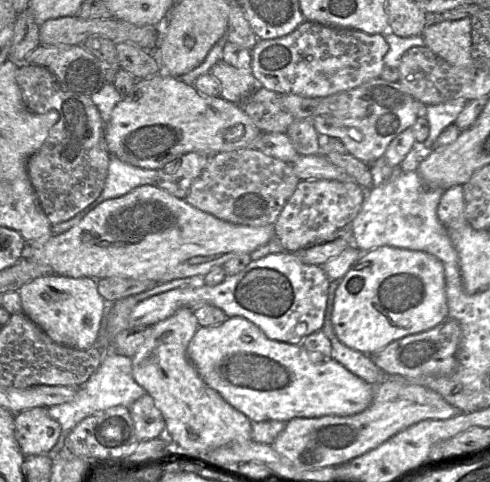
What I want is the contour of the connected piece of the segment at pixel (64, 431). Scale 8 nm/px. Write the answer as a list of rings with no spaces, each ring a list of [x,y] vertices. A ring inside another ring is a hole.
[[[116,352],[105,353],[97,371],[84,385],[78,388],[73,400],[47,408],[49,416],[61,426],[58,441],[47,455],[53,460],[64,447],[69,432],[83,419],[114,406],[130,407],[144,394],[146,394],[145,389],[134,380],[132,375],[132,357],[123,356]]]

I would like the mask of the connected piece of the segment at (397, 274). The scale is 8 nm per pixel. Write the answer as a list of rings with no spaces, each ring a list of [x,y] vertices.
[[[383,245],[362,253],[340,280],[331,323],[342,343],[371,355],[397,339],[431,329],[447,317],[443,263],[424,251]]]

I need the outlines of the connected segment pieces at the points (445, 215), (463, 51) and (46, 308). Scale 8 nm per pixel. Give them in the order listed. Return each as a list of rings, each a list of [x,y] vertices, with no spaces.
[[[454,185],[445,189],[437,208],[439,220],[447,228],[463,227],[468,224],[465,218],[465,206],[462,185]]]
[[[472,17],[428,24],[422,32],[425,44],[452,65],[467,67],[472,58]]]
[[[49,274],[21,286],[19,294],[22,312],[54,342],[80,350],[96,344],[107,304],[98,291],[96,279]]]

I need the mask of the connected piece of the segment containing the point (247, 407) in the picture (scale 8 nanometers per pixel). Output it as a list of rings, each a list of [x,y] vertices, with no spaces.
[[[230,317],[215,326],[199,327],[187,347],[187,356],[203,381],[252,422],[289,422],[294,418],[326,415],[351,416],[364,411],[374,398],[374,386],[334,359],[315,363],[302,344],[269,339],[259,327],[242,317]]]

